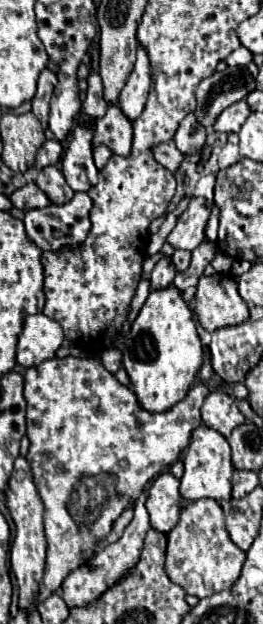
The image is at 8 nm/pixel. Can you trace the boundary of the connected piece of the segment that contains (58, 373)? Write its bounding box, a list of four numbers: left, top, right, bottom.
[23,358,209,604]

